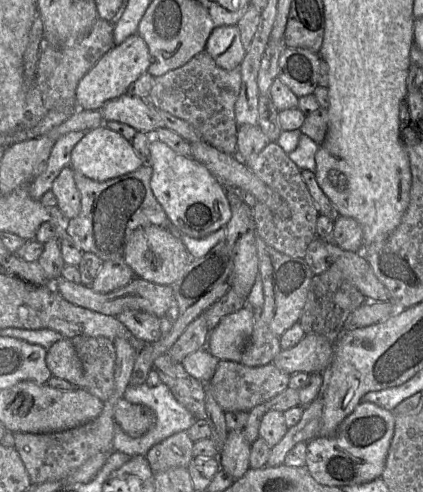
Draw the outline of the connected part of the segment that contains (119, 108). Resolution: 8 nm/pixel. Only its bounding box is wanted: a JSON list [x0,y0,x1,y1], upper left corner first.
[100,93,163,132]

